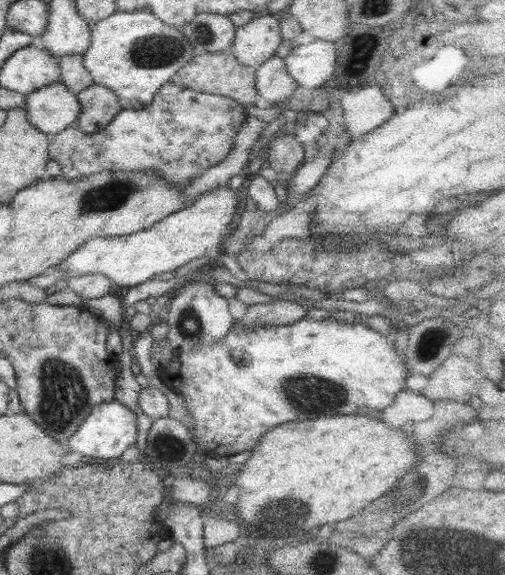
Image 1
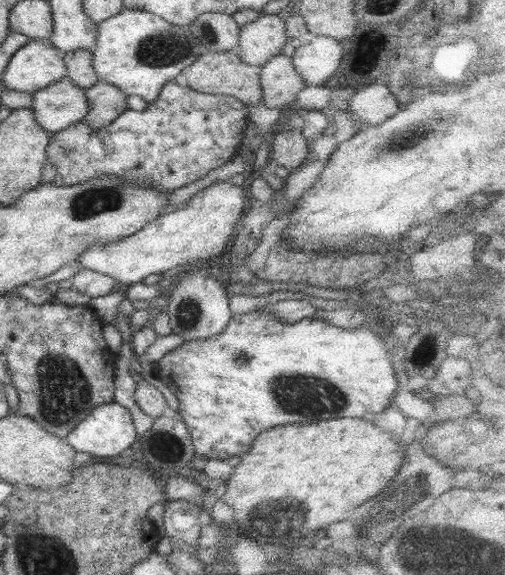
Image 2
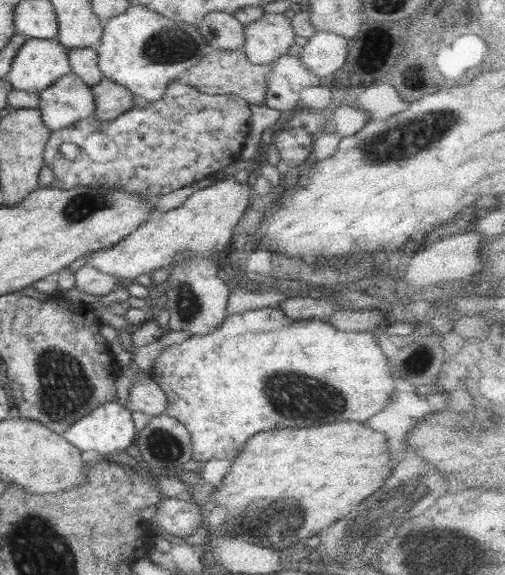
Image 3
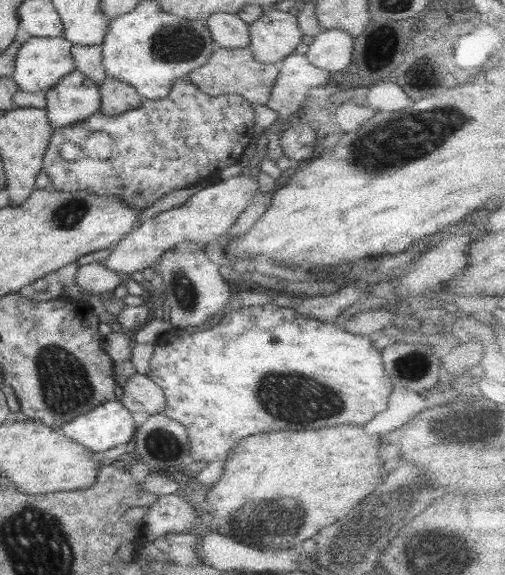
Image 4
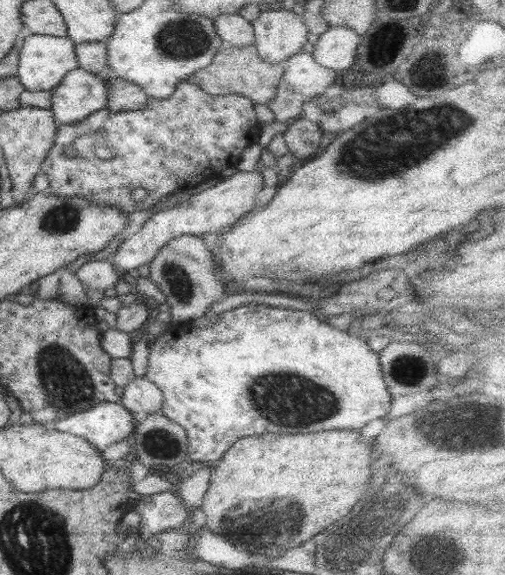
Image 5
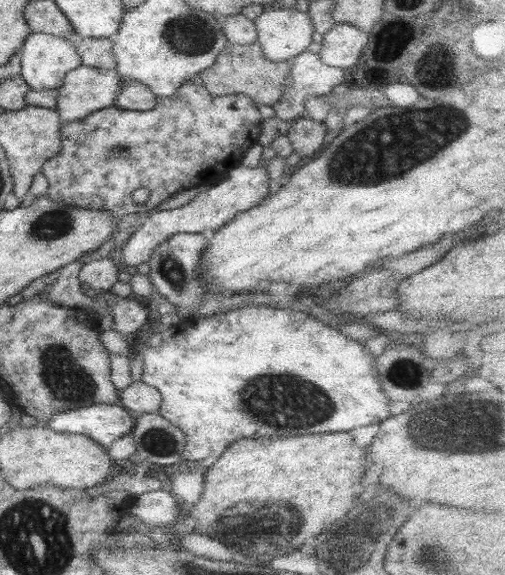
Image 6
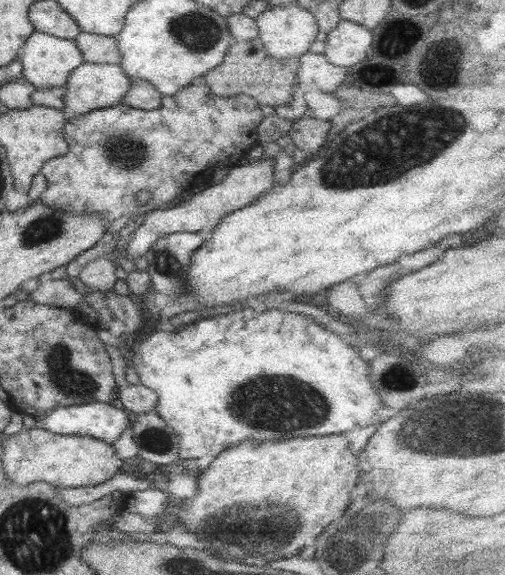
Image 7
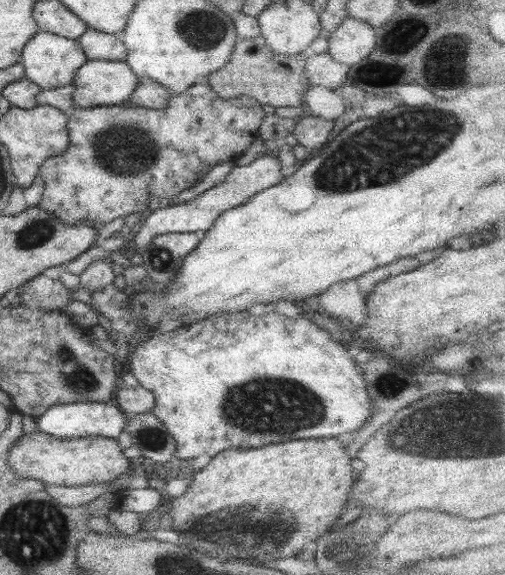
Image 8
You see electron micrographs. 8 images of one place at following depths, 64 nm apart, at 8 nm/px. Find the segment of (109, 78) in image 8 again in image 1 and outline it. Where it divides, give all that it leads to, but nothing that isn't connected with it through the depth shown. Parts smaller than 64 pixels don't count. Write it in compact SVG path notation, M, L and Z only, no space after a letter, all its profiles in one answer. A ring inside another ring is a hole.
M62 80L26 95L24 109L27 112L28 122L46 134L58 134L61 130L75 125L81 113L76 95L64 88Z

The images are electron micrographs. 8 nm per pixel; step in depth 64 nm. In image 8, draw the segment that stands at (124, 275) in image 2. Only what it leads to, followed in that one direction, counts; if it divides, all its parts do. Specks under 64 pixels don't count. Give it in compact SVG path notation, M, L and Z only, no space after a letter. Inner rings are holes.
M263 153L248 166L237 165L228 174L224 182L217 184L214 188L205 190L199 194L194 200L179 204L176 206L161 206L152 214L149 214L140 222L140 231L136 233L134 238L134 250L138 252L145 247L155 236L170 232L196 232L196 230L207 231L213 226L214 221L222 214L222 212L231 208L245 204L257 192L262 192L266 188L277 186L283 179L280 172L280 162L274 153Z

